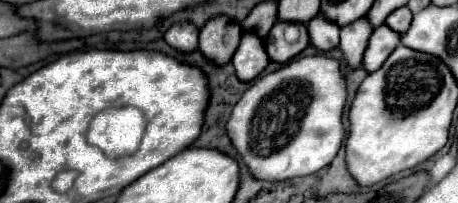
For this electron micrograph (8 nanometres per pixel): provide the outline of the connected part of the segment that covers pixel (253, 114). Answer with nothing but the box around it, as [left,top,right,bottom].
[227,52,347,182]

